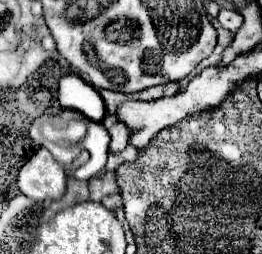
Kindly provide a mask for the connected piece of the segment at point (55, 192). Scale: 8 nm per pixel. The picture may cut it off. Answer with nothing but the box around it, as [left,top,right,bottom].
[18,148,66,202]

